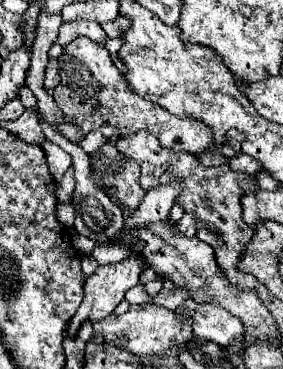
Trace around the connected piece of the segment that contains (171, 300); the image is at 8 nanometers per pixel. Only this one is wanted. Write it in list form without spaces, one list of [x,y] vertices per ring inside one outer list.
[[[162,288],[152,302],[154,302],[154,304],[162,304],[162,306],[166,306],[166,308],[170,308],[170,310],[178,310],[188,298],[192,298],[192,296],[188,296],[188,294],[184,292],[184,288],[172,288],[172,290],[164,290],[164,288]]]

